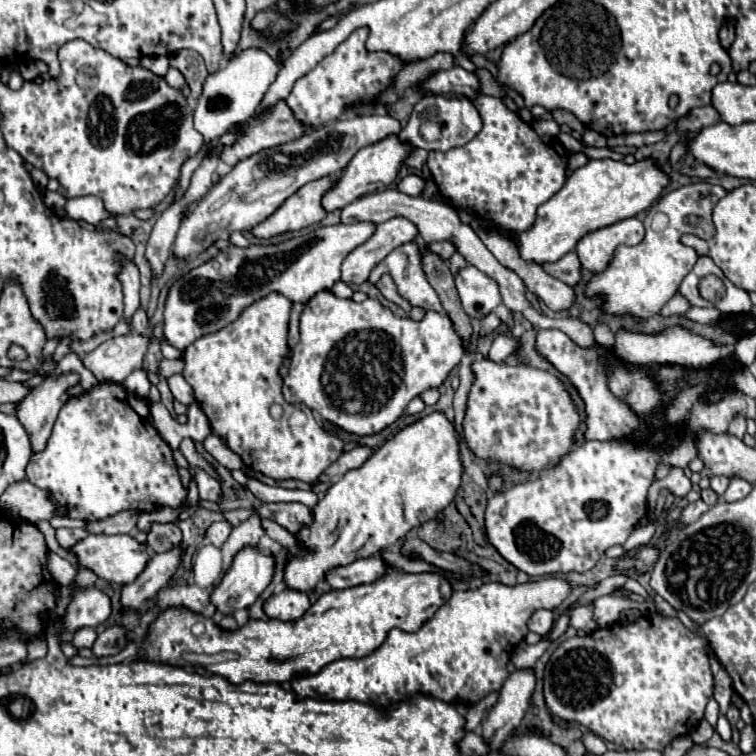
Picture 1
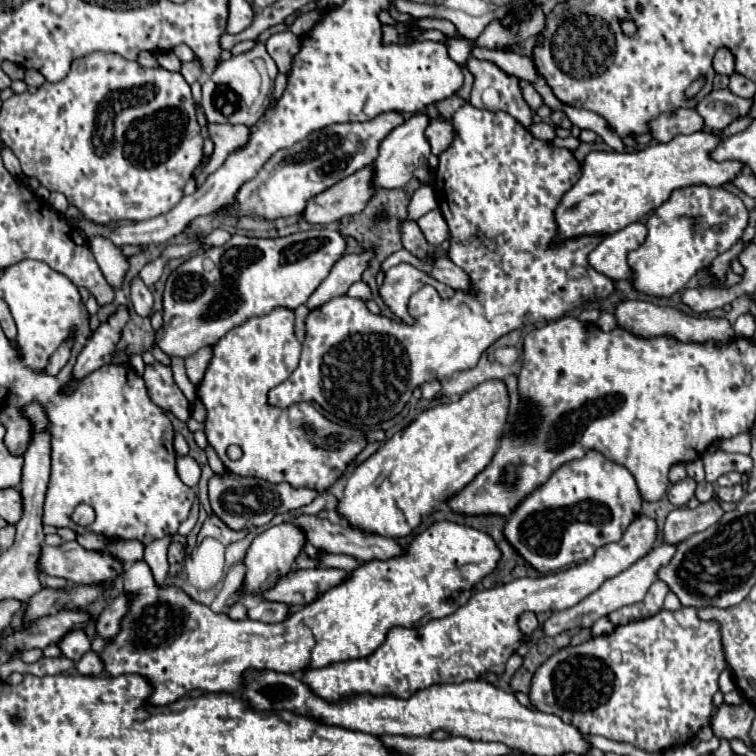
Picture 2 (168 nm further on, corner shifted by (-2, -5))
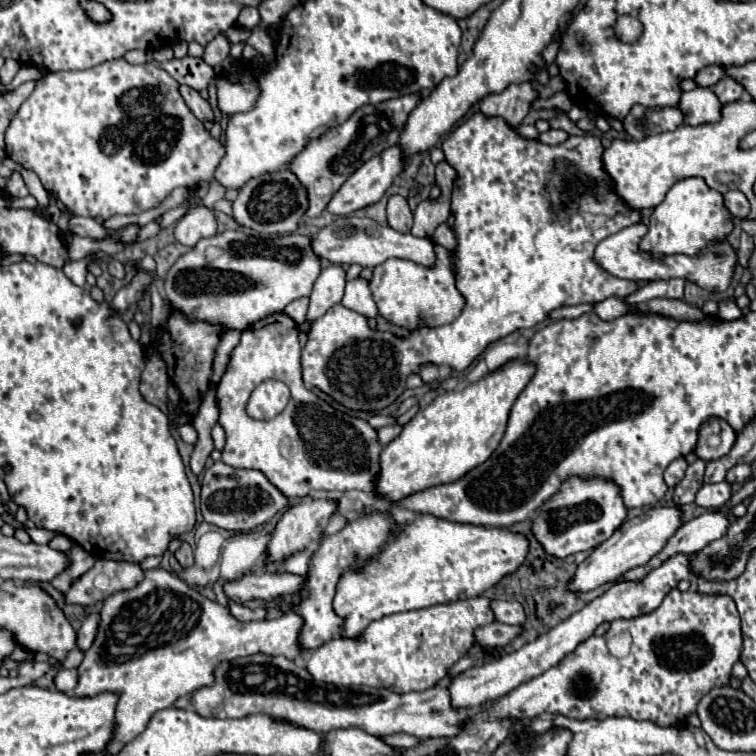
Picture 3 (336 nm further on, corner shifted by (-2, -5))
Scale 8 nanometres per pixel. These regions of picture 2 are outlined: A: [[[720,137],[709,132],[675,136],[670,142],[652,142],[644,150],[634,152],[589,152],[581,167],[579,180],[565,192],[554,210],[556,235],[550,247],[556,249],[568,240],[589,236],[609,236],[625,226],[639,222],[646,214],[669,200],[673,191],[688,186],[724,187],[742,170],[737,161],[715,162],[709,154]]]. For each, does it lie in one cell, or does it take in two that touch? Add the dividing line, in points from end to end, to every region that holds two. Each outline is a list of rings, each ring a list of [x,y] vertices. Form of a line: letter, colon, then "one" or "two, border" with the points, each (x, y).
A: one

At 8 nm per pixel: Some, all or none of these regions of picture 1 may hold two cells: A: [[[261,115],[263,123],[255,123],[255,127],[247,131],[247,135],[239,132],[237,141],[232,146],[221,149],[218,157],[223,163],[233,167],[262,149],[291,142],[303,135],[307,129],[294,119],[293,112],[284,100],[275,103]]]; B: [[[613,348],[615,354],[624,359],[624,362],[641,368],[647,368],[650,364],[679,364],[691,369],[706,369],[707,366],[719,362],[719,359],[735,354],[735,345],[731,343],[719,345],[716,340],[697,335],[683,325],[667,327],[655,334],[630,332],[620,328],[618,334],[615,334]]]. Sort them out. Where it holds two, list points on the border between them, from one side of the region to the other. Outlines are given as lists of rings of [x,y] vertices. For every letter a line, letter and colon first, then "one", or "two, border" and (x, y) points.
A: one
B: one

